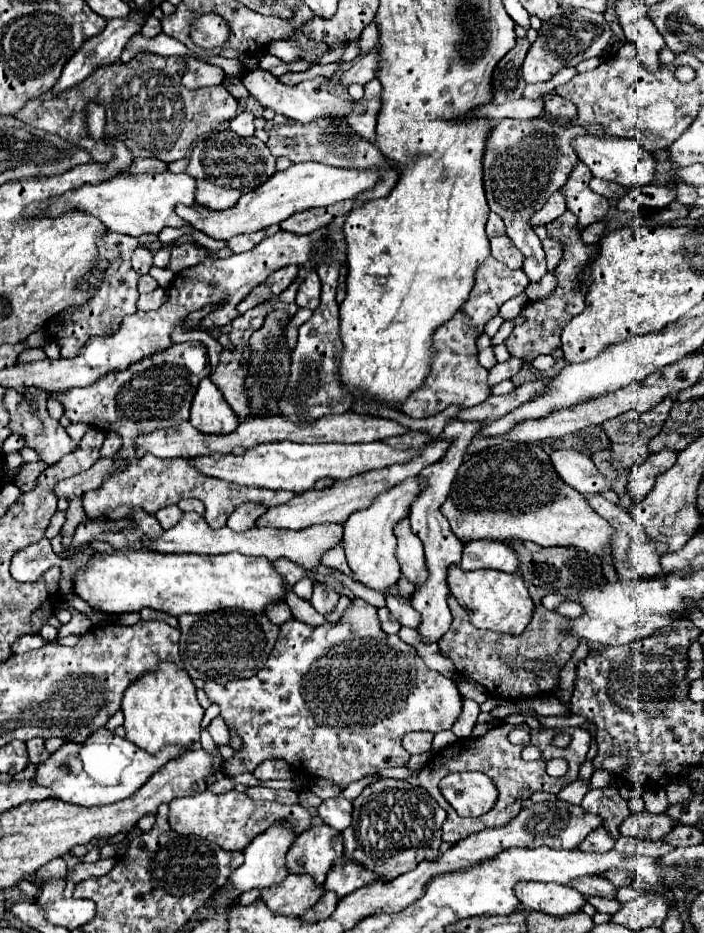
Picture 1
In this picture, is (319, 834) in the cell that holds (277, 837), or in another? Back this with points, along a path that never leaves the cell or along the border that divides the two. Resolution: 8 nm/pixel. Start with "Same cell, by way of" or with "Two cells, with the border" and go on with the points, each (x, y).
Two cells, with the border (291, 874), (290, 870), (287, 870), (286, 855), (287, 852), (294, 846), (294, 843), (296, 842), (296, 836)

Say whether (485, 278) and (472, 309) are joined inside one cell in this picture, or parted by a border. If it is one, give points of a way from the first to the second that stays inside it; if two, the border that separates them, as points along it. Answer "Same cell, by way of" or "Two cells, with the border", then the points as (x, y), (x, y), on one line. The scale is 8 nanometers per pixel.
Same cell, by way of (473, 294)

